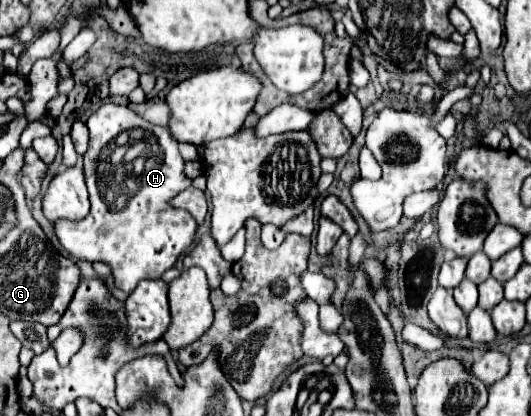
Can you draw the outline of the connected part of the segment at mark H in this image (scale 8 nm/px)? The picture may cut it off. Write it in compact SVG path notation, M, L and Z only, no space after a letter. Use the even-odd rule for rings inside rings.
M116 103L100 105L100 109L90 115L86 125L90 129L90 147L84 155L84 177L90 191L92 209L84 221L58 221L56 235L62 247L74 259L90 263L102 261L110 265L114 285L130 293L142 279L160 279L166 269L174 267L182 251L186 251L192 245L198 223L186 209L174 209L168 205L168 201L174 195L192 185L192 179L184 173L184 159L180 157L178 143L172 139L168 127L152 125L128 107Z

